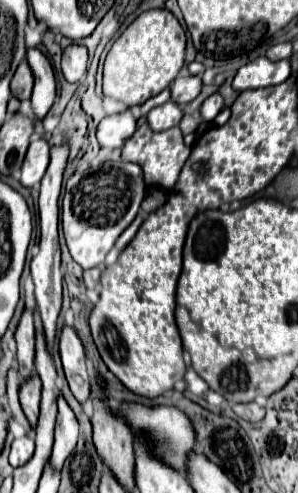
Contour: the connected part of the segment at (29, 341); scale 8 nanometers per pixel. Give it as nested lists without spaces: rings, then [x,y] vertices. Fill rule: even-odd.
[[[25,308],[17,332],[17,360],[19,360],[19,374],[23,380],[29,380],[35,372],[33,356],[35,356],[35,328],[33,328],[33,310]]]

